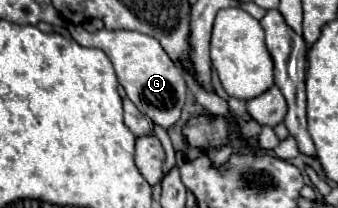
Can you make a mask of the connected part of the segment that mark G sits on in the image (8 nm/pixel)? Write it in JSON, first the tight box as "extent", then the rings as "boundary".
{"extent":[68,24,186,130],"boundary":[[[74,24],[68,26],[68,32],[80,46],[100,48],[106,52],[106,56],[110,58],[116,70],[118,82],[126,90],[126,96],[154,124],[168,130],[178,122],[186,100],[186,82],[156,38],[134,30],[106,30],[106,28],[90,34],[82,26],[74,26]]]}

